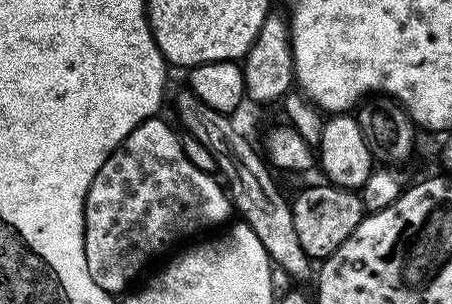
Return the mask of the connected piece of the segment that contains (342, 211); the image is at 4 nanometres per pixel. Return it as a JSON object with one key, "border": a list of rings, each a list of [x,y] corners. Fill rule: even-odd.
{"border":[[[332,184],[324,185],[307,187],[291,202],[296,235],[299,236],[303,252],[310,260],[330,258],[344,244],[347,236],[355,232],[355,228],[367,213],[360,193],[344,190]]]}

